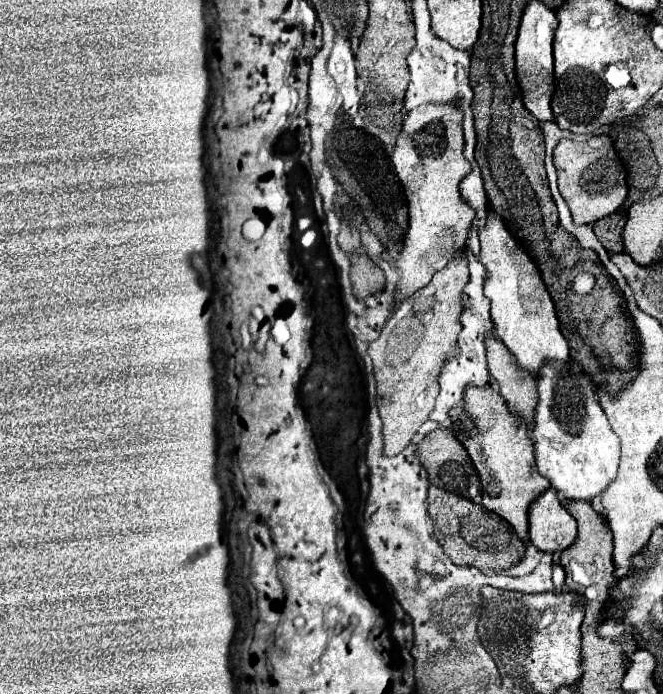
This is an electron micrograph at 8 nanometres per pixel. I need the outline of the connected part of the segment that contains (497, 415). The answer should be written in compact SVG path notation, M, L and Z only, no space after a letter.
M467 387L463 403L451 407L449 417L453 419L451 431L457 435L461 445L467 449L481 481L483 507L501 515L515 533L529 543L527 535L527 511L529 503L549 489L547 479L539 475L535 467L533 441L525 421L511 413L505 399L497 389L489 387Z

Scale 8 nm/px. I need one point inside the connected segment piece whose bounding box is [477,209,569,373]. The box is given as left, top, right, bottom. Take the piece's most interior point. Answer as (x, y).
(522, 310)

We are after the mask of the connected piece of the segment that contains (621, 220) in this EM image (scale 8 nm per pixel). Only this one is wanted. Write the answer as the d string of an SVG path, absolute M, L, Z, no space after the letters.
M611 213L611 215L593 223L597 239L603 243L603 247L609 253L621 253L623 251L621 231L623 231L625 221L627 221L627 217L623 213Z

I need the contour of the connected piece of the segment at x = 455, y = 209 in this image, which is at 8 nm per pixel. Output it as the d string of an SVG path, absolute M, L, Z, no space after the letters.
M451 103L421 105L413 109L393 147L393 167L405 189L409 229L403 249L395 259L399 281L395 285L395 303L405 301L415 291L423 289L431 277L443 269L463 247L475 211L459 195L461 179L471 171L463 157L463 113Z

